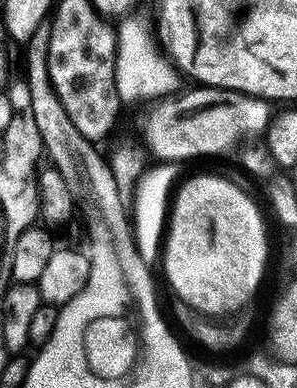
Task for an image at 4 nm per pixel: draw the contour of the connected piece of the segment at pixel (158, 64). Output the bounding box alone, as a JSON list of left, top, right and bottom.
[115,16,179,106]

